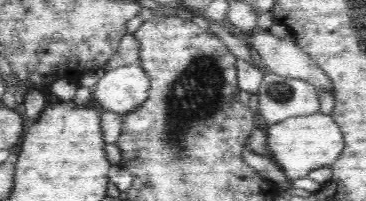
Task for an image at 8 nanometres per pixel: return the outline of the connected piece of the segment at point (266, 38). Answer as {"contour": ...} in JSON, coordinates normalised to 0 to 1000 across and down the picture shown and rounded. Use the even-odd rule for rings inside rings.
{"contour":[[[691,139],[680,179],[680,229],[713,274],[724,348],[844,408],[866,448],[902,448],[910,423],[893,368],[809,219],[806,199],[760,184],[735,144]]]}

